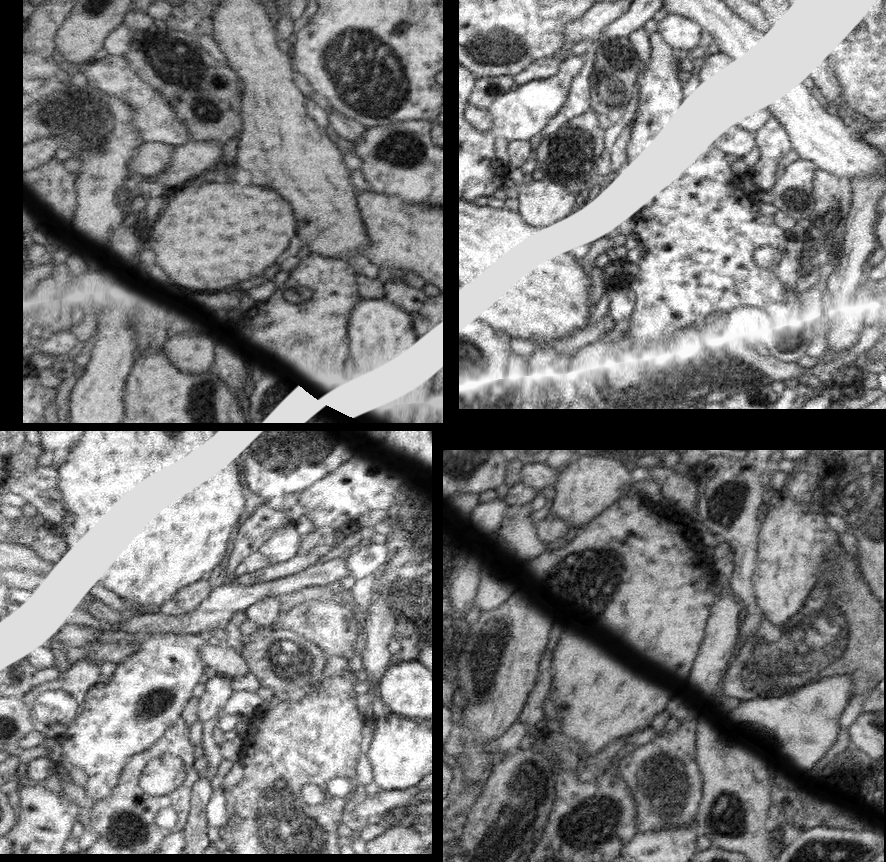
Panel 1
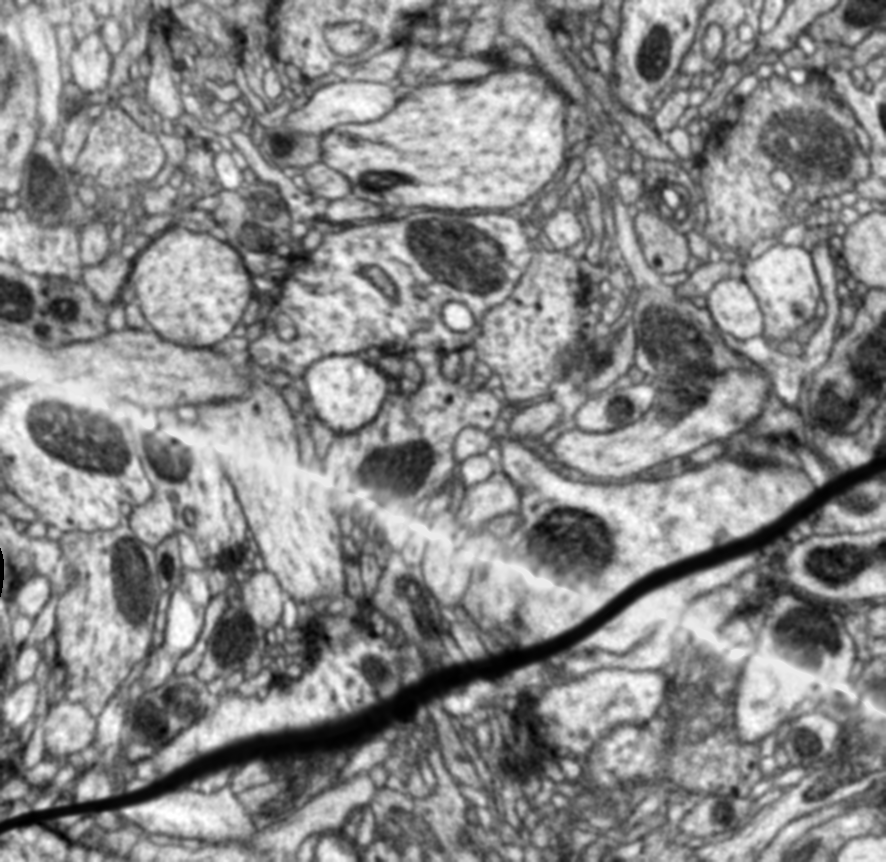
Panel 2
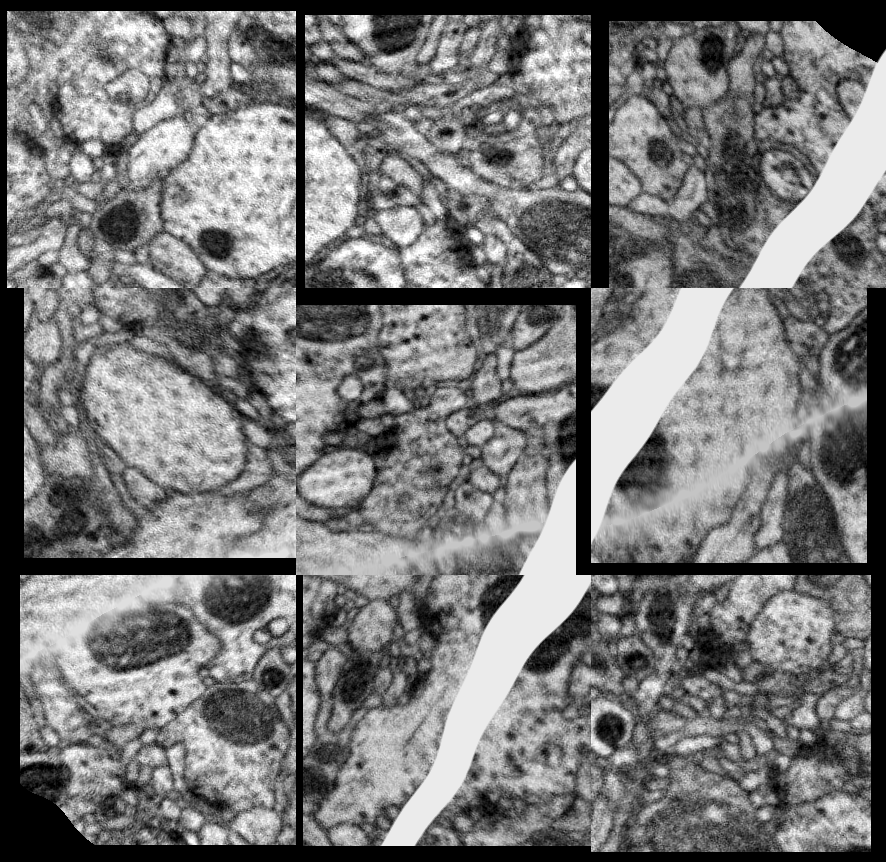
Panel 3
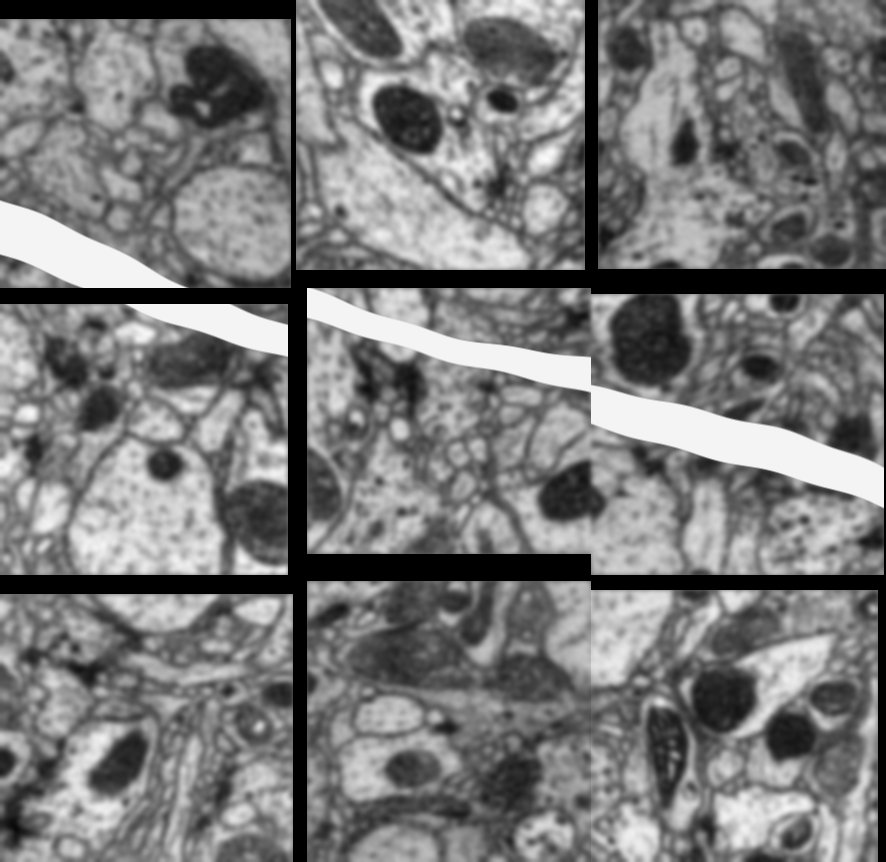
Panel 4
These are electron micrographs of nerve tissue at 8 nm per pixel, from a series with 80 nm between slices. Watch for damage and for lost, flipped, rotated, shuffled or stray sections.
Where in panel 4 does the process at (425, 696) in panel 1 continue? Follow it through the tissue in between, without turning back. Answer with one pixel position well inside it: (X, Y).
(388, 714)

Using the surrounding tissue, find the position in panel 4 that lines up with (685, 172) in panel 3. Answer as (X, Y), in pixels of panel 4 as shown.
(451, 767)

